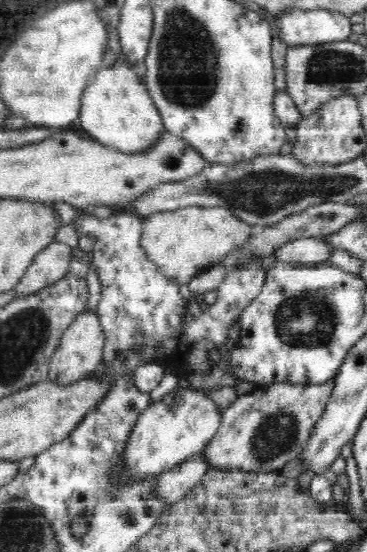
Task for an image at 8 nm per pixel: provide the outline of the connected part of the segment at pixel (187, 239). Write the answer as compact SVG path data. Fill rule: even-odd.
M180 209L176 212L154 213L143 217L143 234L139 245L148 259L158 266L158 272L171 284L186 285L194 277L218 264L252 236L253 226L239 221L228 209Z

